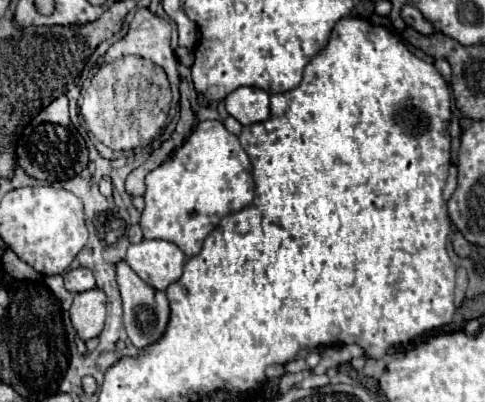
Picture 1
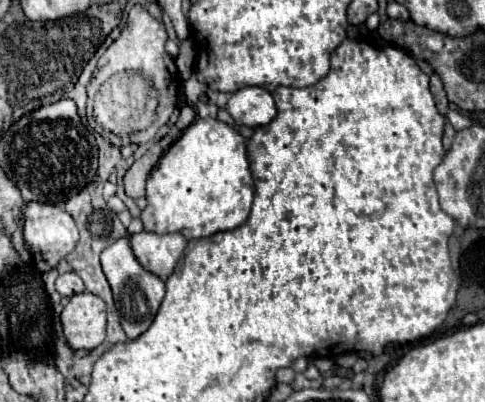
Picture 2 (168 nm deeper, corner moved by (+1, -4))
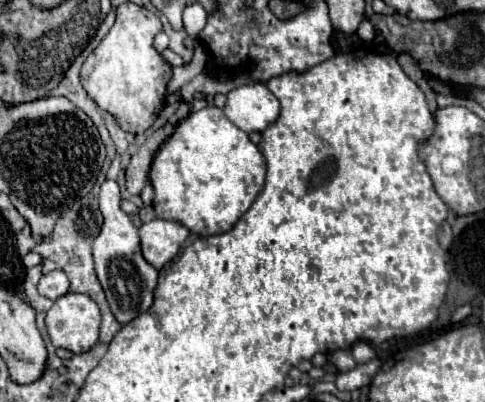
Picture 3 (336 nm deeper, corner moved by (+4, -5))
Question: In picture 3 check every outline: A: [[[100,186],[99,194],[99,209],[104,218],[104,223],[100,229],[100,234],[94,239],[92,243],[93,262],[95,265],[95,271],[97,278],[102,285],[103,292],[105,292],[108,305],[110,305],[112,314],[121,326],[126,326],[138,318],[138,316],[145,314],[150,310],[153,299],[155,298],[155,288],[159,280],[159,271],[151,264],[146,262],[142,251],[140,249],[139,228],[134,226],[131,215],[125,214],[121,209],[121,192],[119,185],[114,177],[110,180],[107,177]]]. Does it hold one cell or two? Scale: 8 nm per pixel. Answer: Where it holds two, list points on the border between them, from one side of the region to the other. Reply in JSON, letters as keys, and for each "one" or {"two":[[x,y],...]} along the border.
{"A":"one"}

